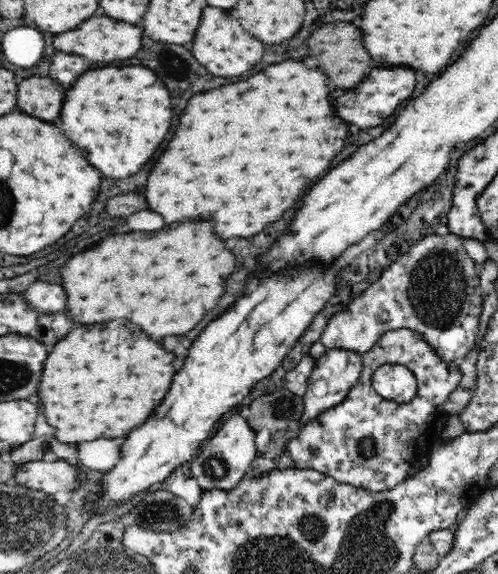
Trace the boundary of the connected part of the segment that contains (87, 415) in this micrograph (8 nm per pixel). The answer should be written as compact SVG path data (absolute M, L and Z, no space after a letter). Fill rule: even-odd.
M126 321L96 323L74 329L64 335L64 339L52 345L34 395L40 403L42 417L52 427L54 441L82 443L96 439L118 439L144 423L144 419L138 417L150 415L150 411L160 403L162 395L168 389L170 375L174 375L174 357L170 363L168 353L164 353L156 343L146 339L136 327L126 325Z

